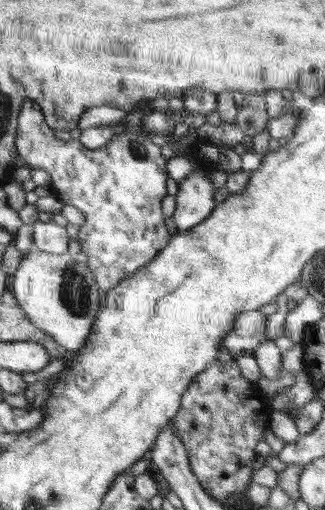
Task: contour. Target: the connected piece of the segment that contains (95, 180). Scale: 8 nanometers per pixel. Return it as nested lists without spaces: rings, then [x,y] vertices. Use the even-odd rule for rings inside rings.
[[[24,99],[21,111],[18,115],[18,128],[16,129],[16,152],[22,161],[25,161],[29,168],[38,167],[39,169],[44,169],[49,173],[52,179],[51,190],[57,197],[67,205],[73,205],[77,207],[85,216],[85,222],[80,225],[80,230],[78,233],[77,241],[81,247],[81,252],[87,256],[87,269],[93,273],[93,279],[95,279],[95,285],[97,285],[100,292],[110,292],[113,287],[116,287],[123,279],[129,279],[133,276],[139,269],[145,269],[149,262],[151,262],[155,257],[162,252],[162,250],[169,244],[171,240],[171,234],[167,231],[167,226],[165,226],[164,218],[165,216],[161,212],[161,201],[167,195],[167,172],[166,172],[166,161],[165,156],[161,156],[161,148],[156,144],[153,144],[151,140],[144,136],[143,134],[137,132],[123,132],[121,135],[115,137],[111,140],[105,147],[100,147],[99,149],[92,150],[86,148],[78,140],[68,140],[63,141],[55,136],[57,130],[50,128],[46,122],[42,107],[38,101],[33,99]]]

